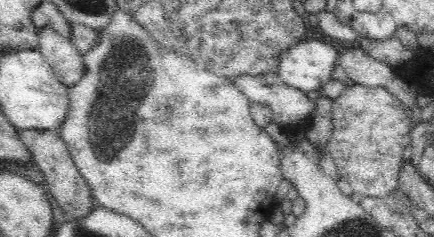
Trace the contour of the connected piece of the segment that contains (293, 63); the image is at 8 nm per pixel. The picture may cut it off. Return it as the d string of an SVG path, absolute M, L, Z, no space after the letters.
M322 40L301 41L279 59L277 81L305 93L317 91L332 78L340 51Z

